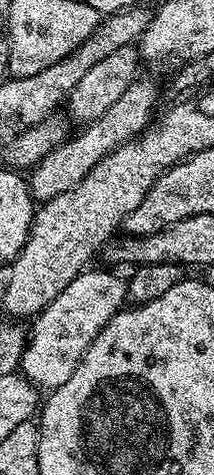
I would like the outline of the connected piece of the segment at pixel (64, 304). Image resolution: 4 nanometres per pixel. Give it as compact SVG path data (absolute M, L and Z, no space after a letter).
M93 269L82 270L67 288L63 288L63 292L59 292L59 296L55 296L55 300L51 300L51 304L47 304L45 310L32 319L33 330L31 326L19 370L42 391L55 391L71 380L71 372L75 372L81 363L95 336L99 336L103 327L126 305L126 279L109 270Z

